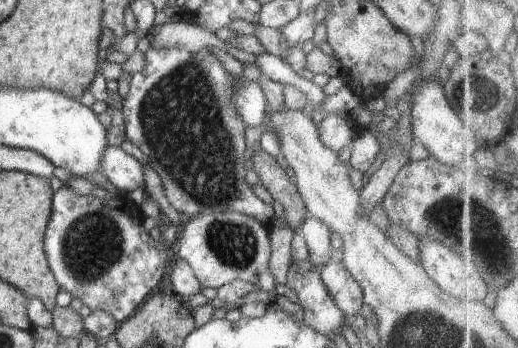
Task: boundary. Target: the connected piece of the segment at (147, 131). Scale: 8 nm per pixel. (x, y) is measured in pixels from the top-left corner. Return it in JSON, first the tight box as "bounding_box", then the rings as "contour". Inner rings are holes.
{"bounding_box":[122,47,276,225],"contour":[[[203,47],[197,52],[189,52],[185,48],[150,48],[146,60],[145,68],[132,74],[129,93],[122,100],[124,132],[125,137],[149,157],[150,166],[161,176],[169,204],[186,220],[205,212],[233,210],[253,216],[261,224],[271,225],[276,219],[273,208],[261,201],[245,180],[249,166],[245,160],[246,126],[233,102],[235,74],[223,66],[210,47]]]}

